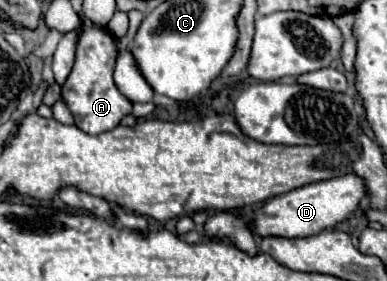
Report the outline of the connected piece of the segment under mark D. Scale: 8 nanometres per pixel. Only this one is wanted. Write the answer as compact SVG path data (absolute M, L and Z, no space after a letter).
M344 174L338 178L306 184L292 192L280 194L268 200L254 216L254 234L264 236L284 236L284 238L298 238L298 236L312 236L326 228L334 228L336 224L348 220L356 208L360 206L362 198L366 198L366 182L358 174Z

